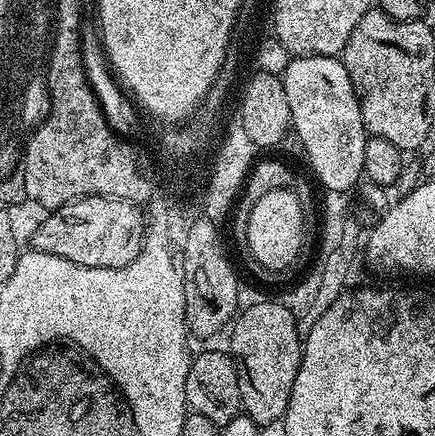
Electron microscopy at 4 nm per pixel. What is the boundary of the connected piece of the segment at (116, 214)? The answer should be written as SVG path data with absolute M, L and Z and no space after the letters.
M104 195L79 196L55 208L32 235L31 246L40 252L62 257L87 268L124 268L143 247L143 228L138 228L139 206L124 199L106 198Z

